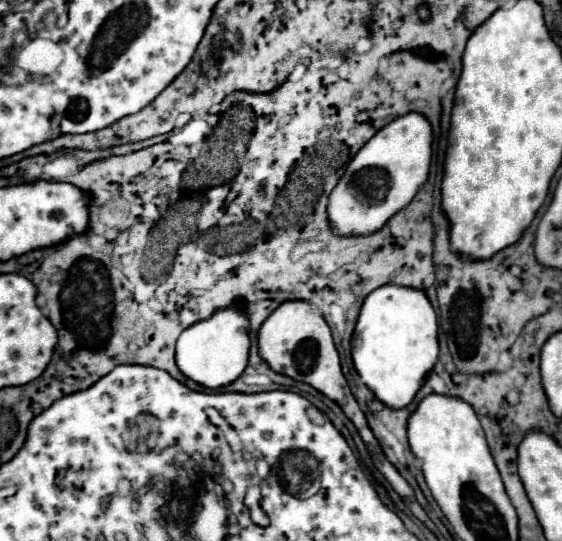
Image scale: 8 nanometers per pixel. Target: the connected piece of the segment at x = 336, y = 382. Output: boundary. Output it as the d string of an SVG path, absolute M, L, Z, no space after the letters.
M293 300L293 302L283 302L259 328L257 332L257 350L259 356L269 364L271 370L285 374L297 382L305 382L309 386L313 386L315 390L319 390L321 394L325 394L327 398L331 398L333 402L337 402L343 410L343 414L355 424L355 428L359 430L363 442L367 444L367 450L373 458L373 464L377 466L377 470L383 472L383 476L389 480L389 472L391 472L391 464L387 462L385 454L379 448L377 438L373 436L373 432L367 426L367 418L361 412L361 408L357 406L349 384L341 372L341 362L339 362L339 354L337 348L333 344L331 338L331 330L327 326L327 322L313 314L311 308L307 306L307 302L303 300Z

